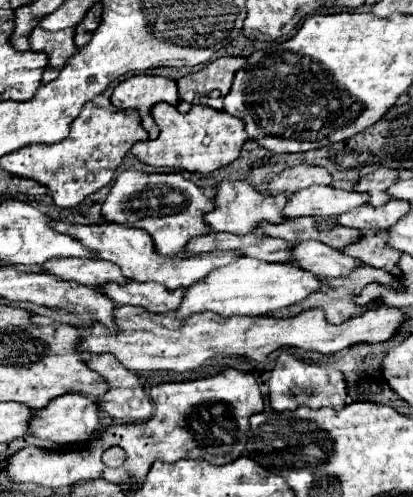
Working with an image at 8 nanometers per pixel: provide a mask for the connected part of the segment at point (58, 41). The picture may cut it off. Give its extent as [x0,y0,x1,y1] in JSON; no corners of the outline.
[28,28,76,84]

